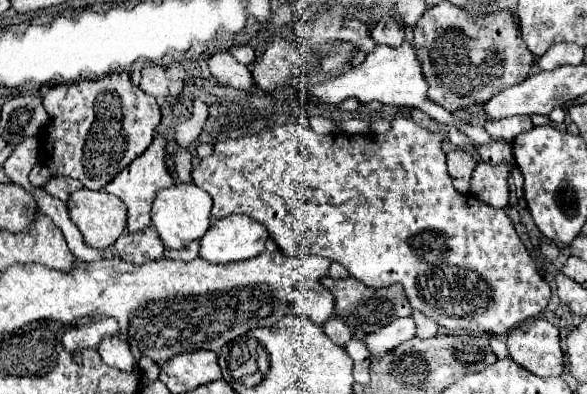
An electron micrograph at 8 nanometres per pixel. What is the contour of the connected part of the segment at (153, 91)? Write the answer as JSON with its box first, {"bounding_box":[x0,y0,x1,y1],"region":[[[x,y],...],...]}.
{"bounding_box":[140,65,182,99],"region":[[[148,65],[142,69],[142,81],[140,89],[148,95],[154,95],[156,99],[166,99],[166,97],[178,97],[182,93],[182,81],[172,81],[166,77],[162,67]]]}

